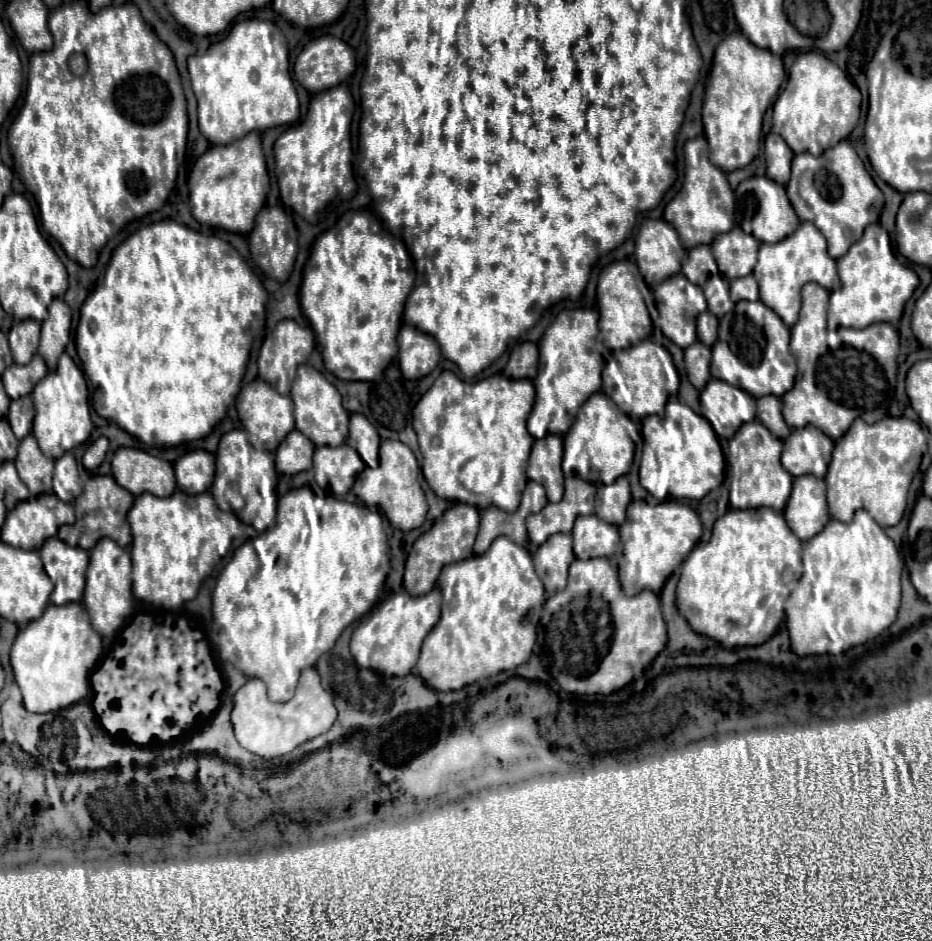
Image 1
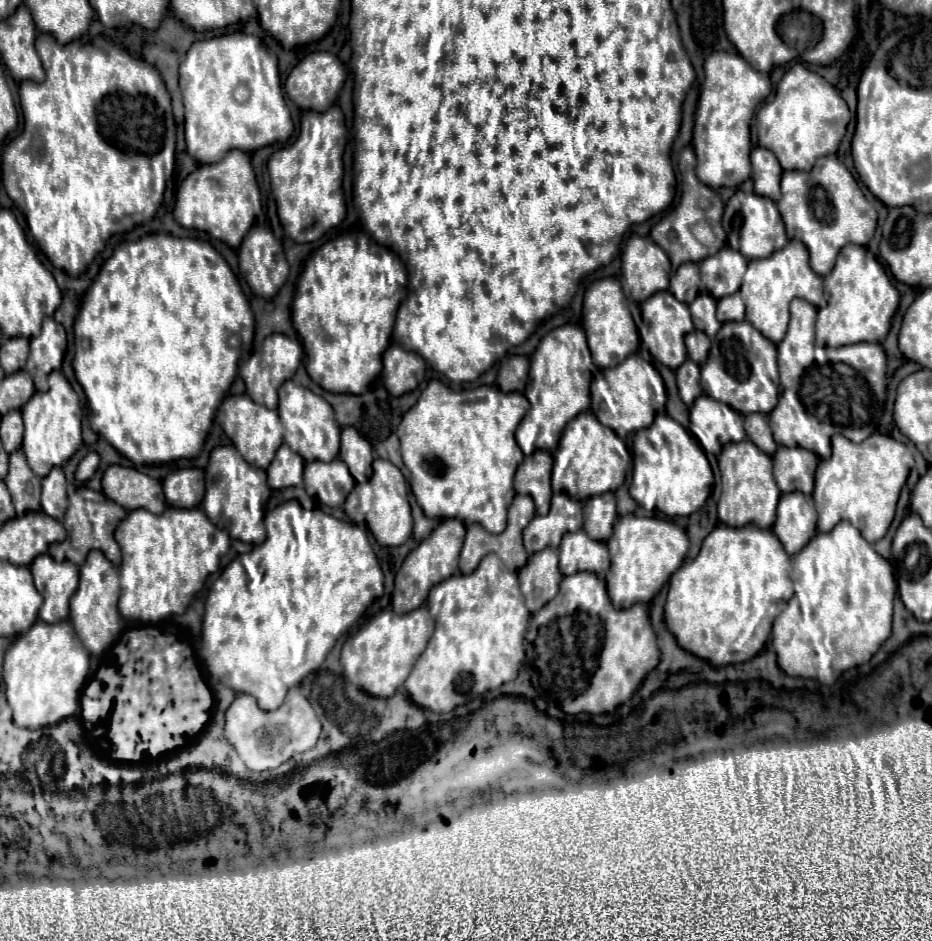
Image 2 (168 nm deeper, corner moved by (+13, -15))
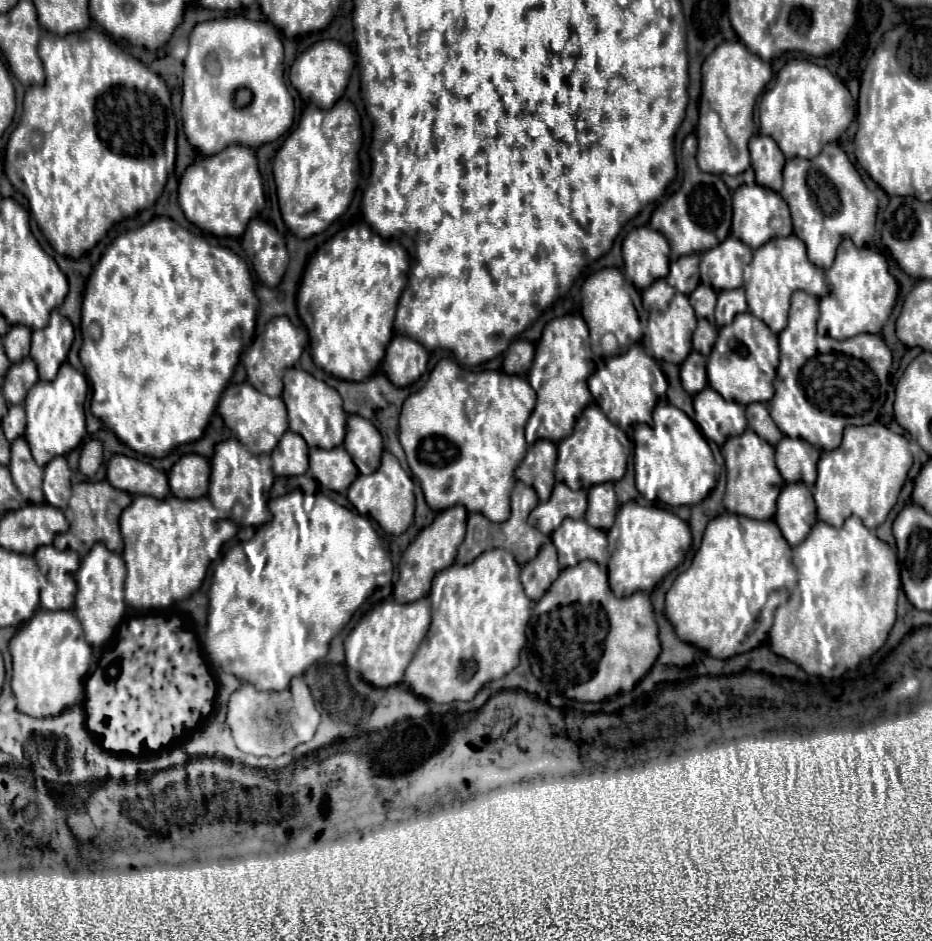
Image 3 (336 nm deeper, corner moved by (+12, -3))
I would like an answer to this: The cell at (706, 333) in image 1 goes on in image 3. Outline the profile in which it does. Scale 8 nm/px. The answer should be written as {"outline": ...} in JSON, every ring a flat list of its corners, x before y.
{"outline":[[699,320,697,328,693,332,693,348,697,352,701,352,703,356,709,356,715,338,717,338,717,328,713,324,709,324,707,320]]}

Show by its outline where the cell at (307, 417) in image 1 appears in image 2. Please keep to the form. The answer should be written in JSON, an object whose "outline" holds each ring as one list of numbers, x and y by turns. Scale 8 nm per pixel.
{"outline":[[288,380,278,388,279,404,274,409,280,414,282,444,288,444,306,462,334,460,340,450,340,426,334,420,332,406,312,390]]}

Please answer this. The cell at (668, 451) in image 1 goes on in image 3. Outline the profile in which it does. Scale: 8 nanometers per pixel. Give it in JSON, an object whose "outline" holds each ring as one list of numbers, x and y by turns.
{"outline":[[661,404,653,410,653,424,635,428,635,486,651,502,691,506,703,500,716,484,715,460,697,424,679,408]]}

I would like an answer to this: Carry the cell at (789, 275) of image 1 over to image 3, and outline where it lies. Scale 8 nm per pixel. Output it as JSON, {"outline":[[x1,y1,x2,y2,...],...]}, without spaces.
{"outline":[[795,236,769,240,769,244,763,244,755,250,751,264,745,270,745,296,749,312,755,314,759,320,763,320,771,332,779,334,787,326,787,314,789,314,789,298,795,290,805,290,817,298,829,294,829,286,825,284,825,272,817,268,805,252,805,244]]}

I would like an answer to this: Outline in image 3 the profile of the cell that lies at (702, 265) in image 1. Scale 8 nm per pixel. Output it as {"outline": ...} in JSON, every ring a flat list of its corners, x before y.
{"outline":[[689,254,671,262,671,272,665,278,673,288,683,294,691,294,691,290,699,284,699,256]]}

